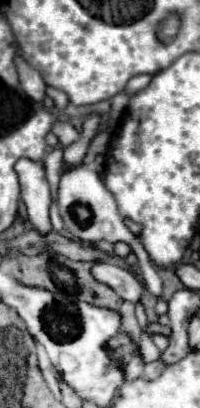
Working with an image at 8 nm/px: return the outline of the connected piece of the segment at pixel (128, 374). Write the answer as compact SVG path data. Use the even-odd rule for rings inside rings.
M139 354L133 356L133 358L127 362L127 366L123 368L123 372L125 372L125 380L135 380L135 378L139 378L139 376L143 374L141 356L139 356Z

